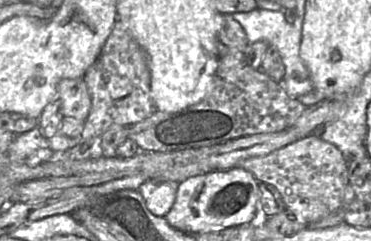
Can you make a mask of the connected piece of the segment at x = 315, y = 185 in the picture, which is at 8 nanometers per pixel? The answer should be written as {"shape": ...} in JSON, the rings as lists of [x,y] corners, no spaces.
{"shape":[[[313,134],[268,155],[248,158],[236,167],[249,171],[259,182],[273,185],[281,194],[285,209],[307,225],[336,212],[348,185],[348,165],[342,152]]]}

